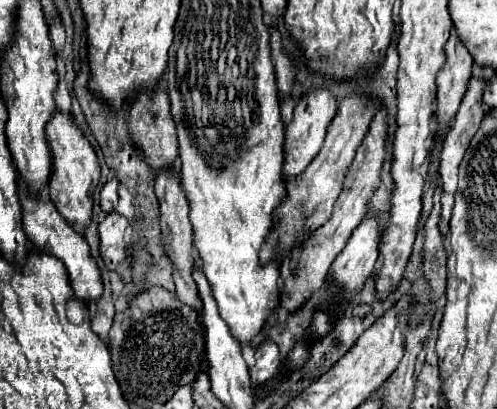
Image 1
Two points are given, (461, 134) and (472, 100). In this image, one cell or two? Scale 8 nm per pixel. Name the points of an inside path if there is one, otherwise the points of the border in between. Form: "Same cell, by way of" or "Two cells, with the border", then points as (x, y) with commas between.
Same cell, by way of (465, 110)

